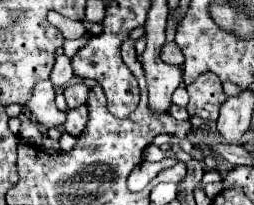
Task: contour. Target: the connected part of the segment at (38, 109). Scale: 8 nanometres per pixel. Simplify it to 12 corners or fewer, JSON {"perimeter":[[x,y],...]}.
{"perimeter":[[51,81],[35,85],[27,107],[45,129],[63,125]]}

